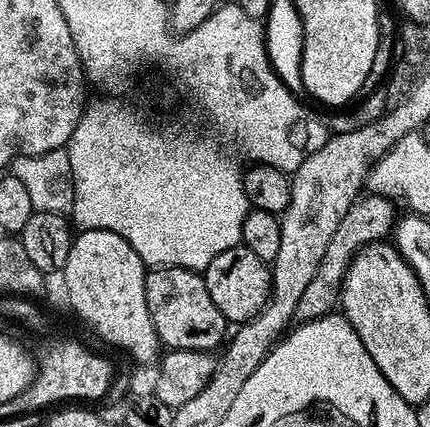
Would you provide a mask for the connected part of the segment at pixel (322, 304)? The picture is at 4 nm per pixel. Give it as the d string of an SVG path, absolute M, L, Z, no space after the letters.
M372 193L362 194L347 209L343 221L339 221L339 229L335 229L335 237L331 237L331 245L327 245L327 253L323 253L323 261L317 270L317 277L307 285L303 297L299 297L296 318L301 321L321 319L330 314L338 306L341 298L341 281L345 277L345 271L349 268L349 260L357 254L361 248L369 243L380 243L392 232L398 218L394 200Z

